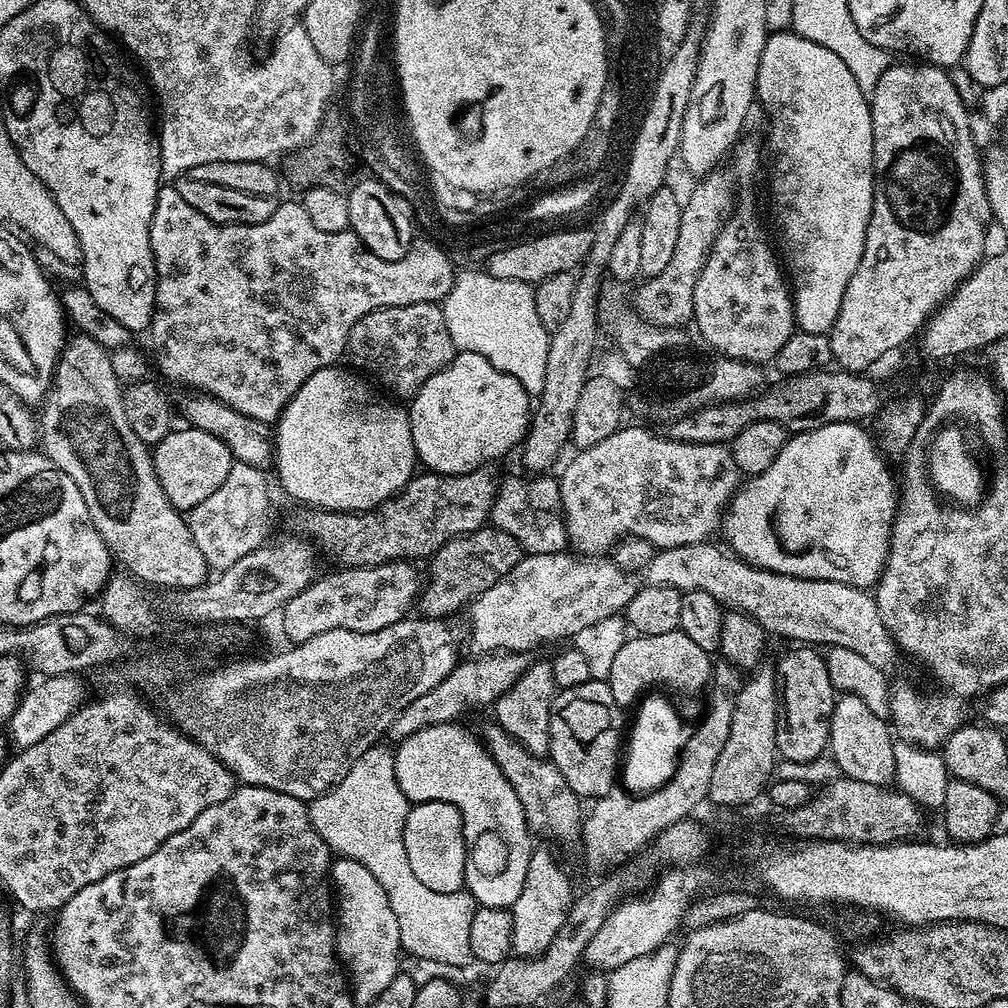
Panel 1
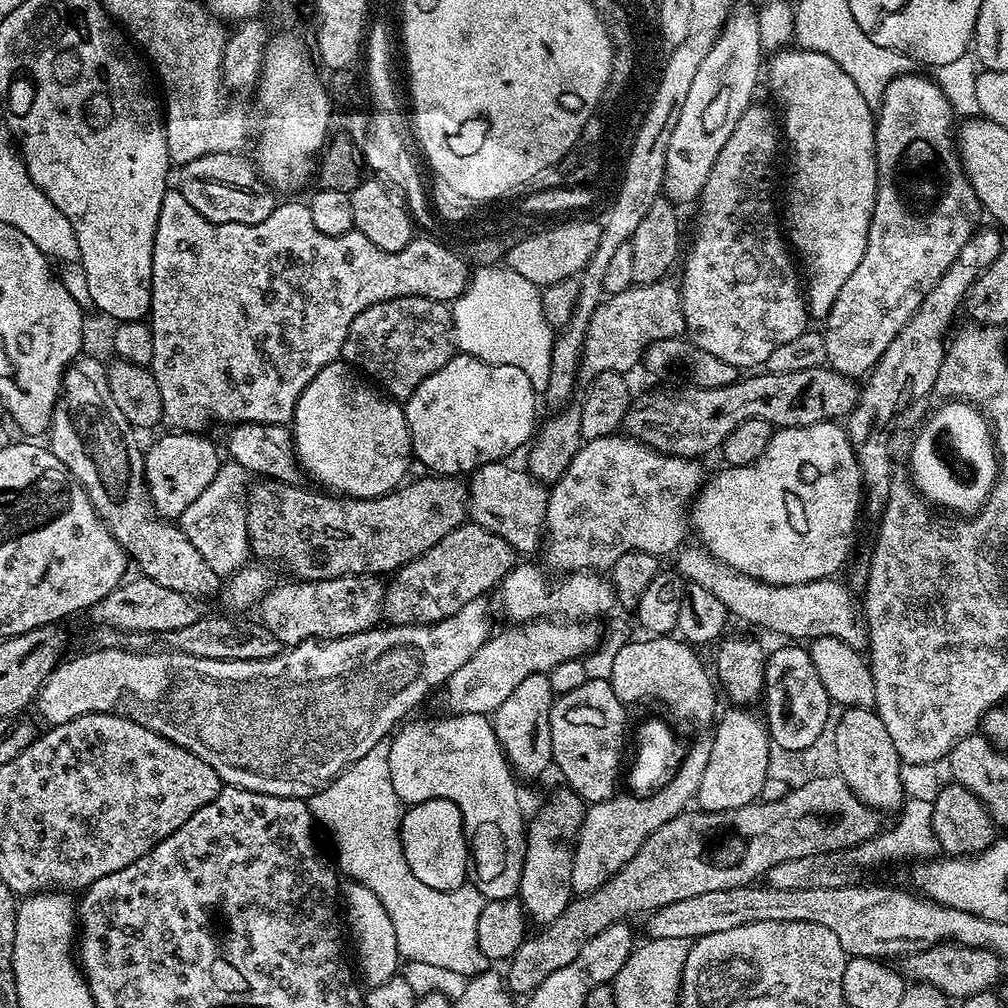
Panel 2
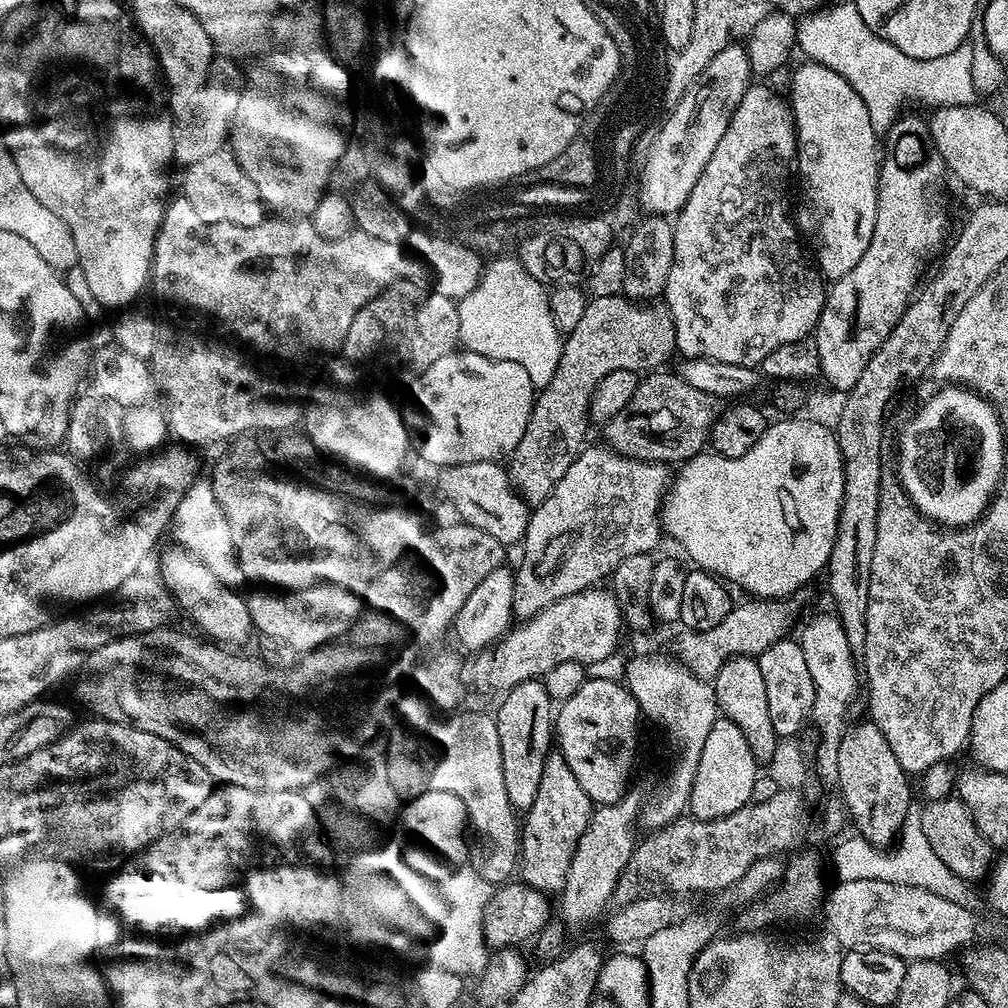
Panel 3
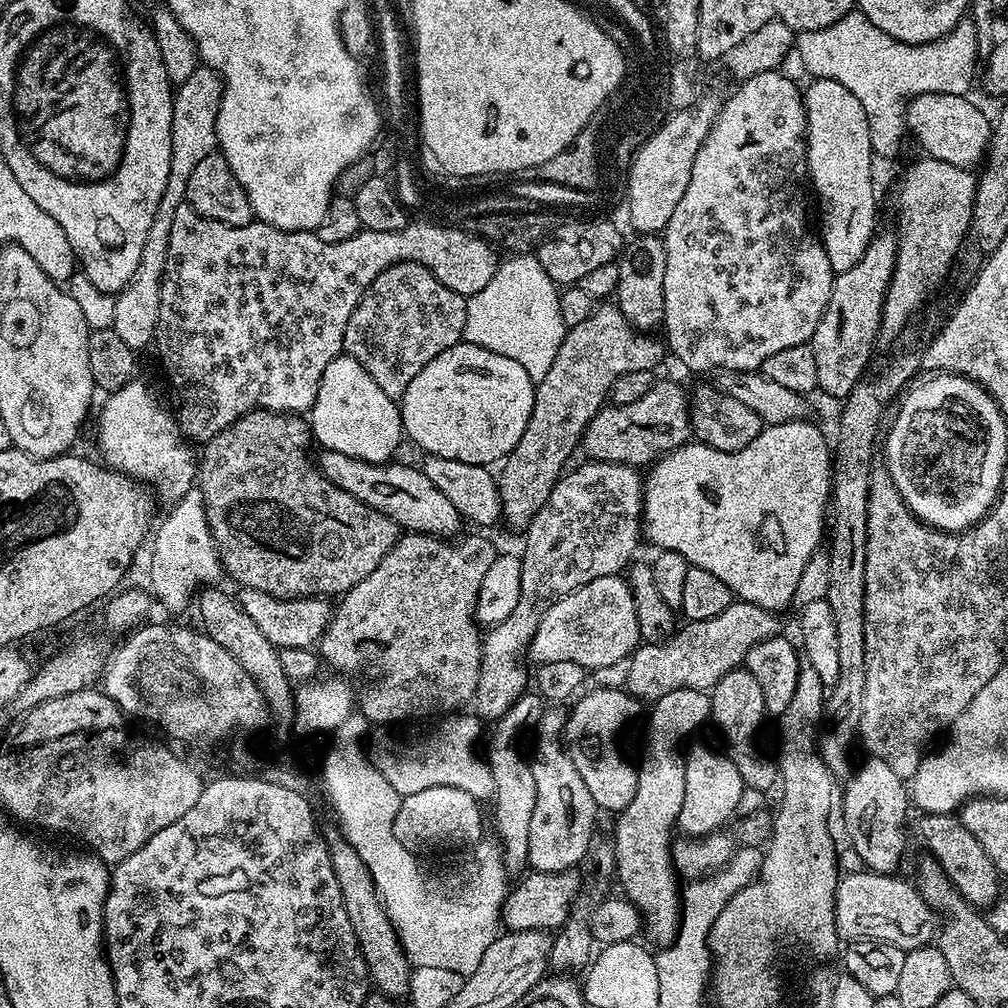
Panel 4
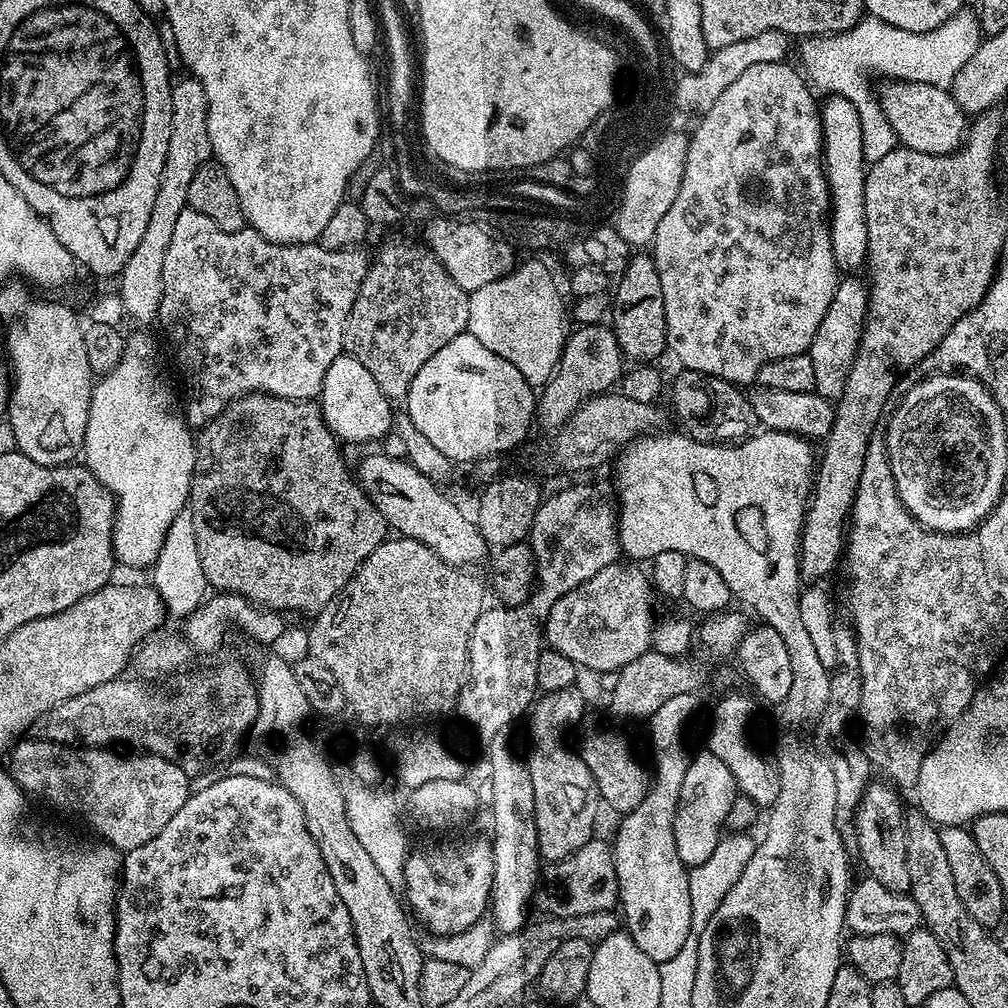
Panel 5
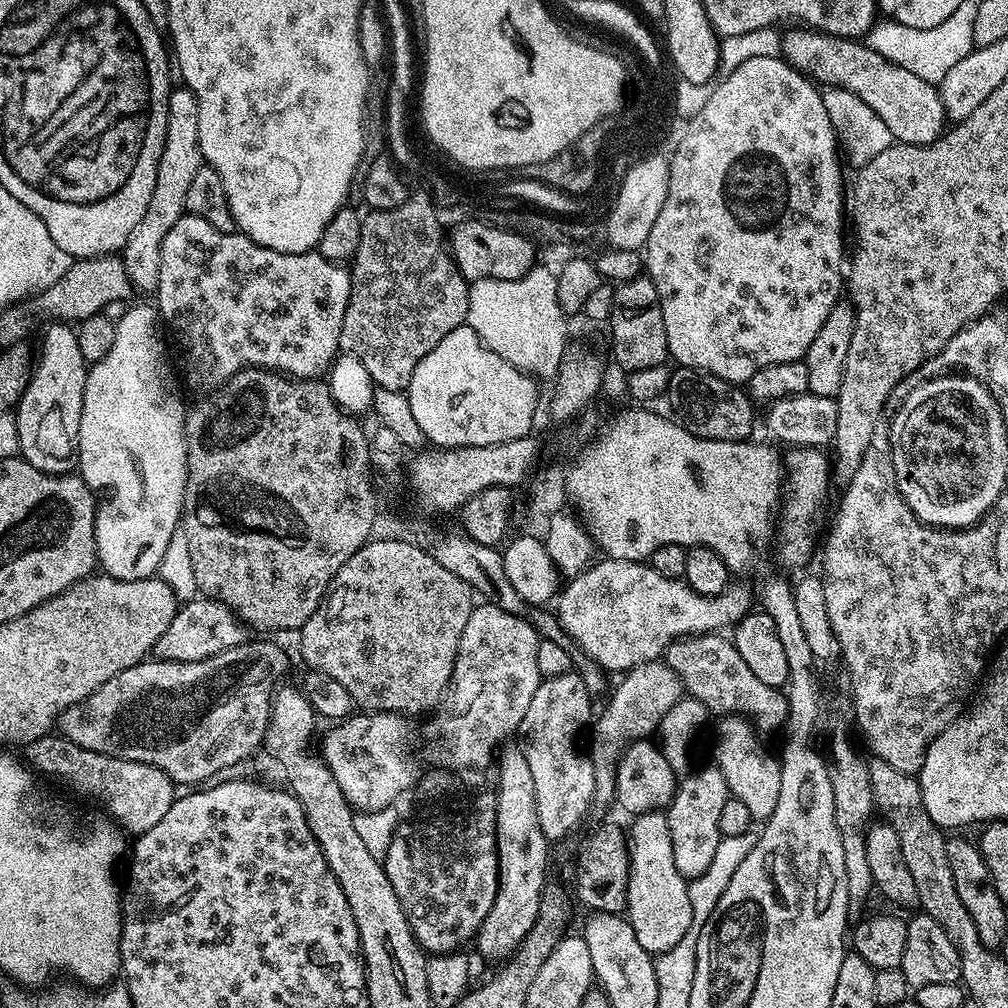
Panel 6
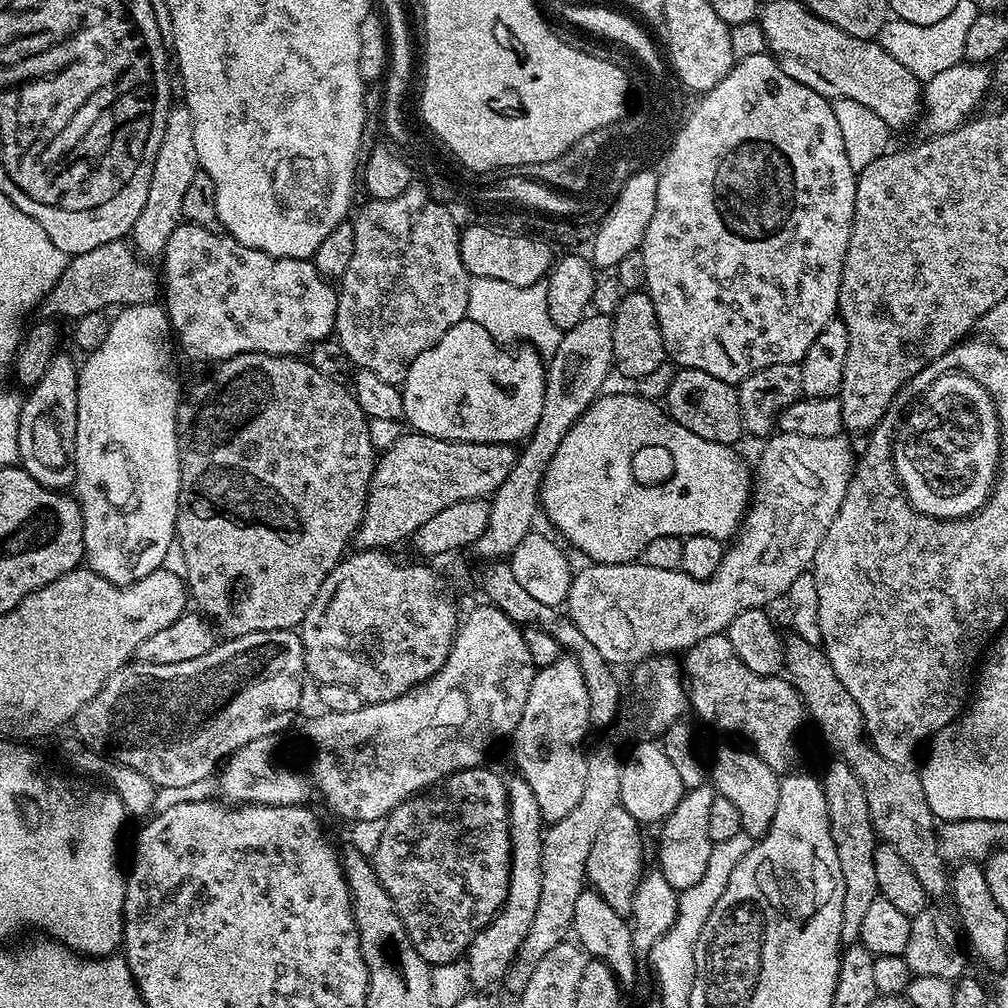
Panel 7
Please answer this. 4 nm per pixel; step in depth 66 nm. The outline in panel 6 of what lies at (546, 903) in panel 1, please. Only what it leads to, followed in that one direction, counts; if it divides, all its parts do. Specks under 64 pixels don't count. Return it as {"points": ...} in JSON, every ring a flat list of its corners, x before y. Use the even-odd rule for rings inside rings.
{"points":[[575,671,541,679,526,709,526,718,522,718,518,729,518,740,534,778,538,822,542,822,542,834,546,834,549,842,566,839,583,822,588,807,593,807,596,799,594,766,585,753,584,756,580,753,580,744,576,741,584,723,586,728,593,719,592,700,593,697]]}

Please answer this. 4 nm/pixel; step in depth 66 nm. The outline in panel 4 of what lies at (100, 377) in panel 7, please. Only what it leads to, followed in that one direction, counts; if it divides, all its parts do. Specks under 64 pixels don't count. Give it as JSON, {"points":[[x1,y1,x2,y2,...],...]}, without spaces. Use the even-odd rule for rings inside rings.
{"points":[[139,378,129,380,108,398,100,412,103,463,113,472,123,473,145,486,151,486,155,495,165,500,165,505,175,504,198,480,198,460,188,449,189,441,180,430,177,417,173,413,171,416,156,401,155,394]]}

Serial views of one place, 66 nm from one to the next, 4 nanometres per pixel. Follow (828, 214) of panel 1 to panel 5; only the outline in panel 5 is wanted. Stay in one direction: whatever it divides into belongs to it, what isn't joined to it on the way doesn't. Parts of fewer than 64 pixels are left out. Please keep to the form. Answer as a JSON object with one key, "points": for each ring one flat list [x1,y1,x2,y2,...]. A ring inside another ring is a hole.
{"points":[[829,95,823,101,820,117,824,120,824,173,828,175,828,192,832,195,830,223,832,226,832,245,834,262,837,269,844,274,852,274,855,268,863,269,868,259,868,239,866,238,866,206,864,205,864,173,866,161,862,148,862,125,858,110,854,104,840,96]]}

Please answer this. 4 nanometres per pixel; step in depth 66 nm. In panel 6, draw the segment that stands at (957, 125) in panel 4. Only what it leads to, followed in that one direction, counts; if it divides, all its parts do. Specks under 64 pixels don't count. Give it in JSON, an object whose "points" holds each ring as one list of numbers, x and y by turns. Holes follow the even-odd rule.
{"points":[[803,26,793,29,793,32,785,31,782,36,783,59,800,72,810,74,817,85,845,88,857,95,890,128,893,141,902,144,932,144,939,136,944,135,946,117,937,85,918,78,918,74,910,74,910,70,902,70,902,66,891,64,889,60,882,58,882,54,878,54,859,39,830,36,827,32,818,32]]}

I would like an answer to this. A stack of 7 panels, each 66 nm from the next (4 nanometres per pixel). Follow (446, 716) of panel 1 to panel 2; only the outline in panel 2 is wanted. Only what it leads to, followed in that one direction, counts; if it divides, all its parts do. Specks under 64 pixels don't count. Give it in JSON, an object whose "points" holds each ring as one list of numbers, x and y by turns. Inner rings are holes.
{"points":[[541,618,519,626,508,626,505,632,497,631,488,641,478,646,474,658,458,666,442,686,444,704,449,713,482,714,496,711,514,691,518,682,530,678,535,672,548,673,558,662,578,660,588,656,600,643,602,632,592,622,565,622,560,618]]}

